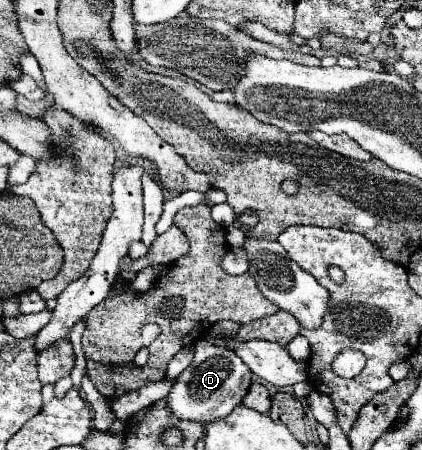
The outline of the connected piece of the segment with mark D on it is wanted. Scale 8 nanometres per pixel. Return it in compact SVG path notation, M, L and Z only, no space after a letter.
M198 341L194 361L174 381L170 393L166 395L166 403L172 415L176 415L178 419L202 423L202 427L206 429L210 423L230 415L230 411L242 403L252 383L250 377L252 377L252 371L234 351L226 347L216 347L206 341Z

